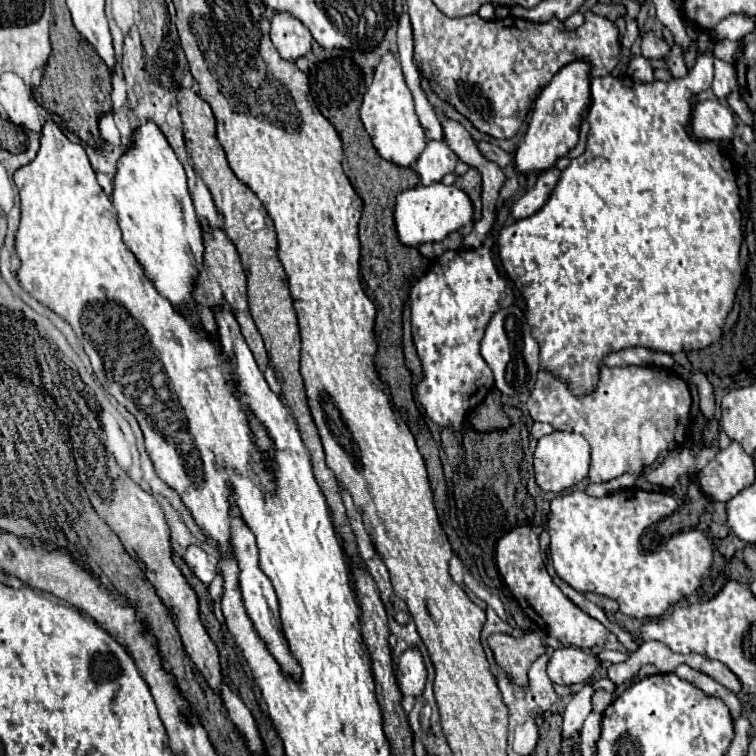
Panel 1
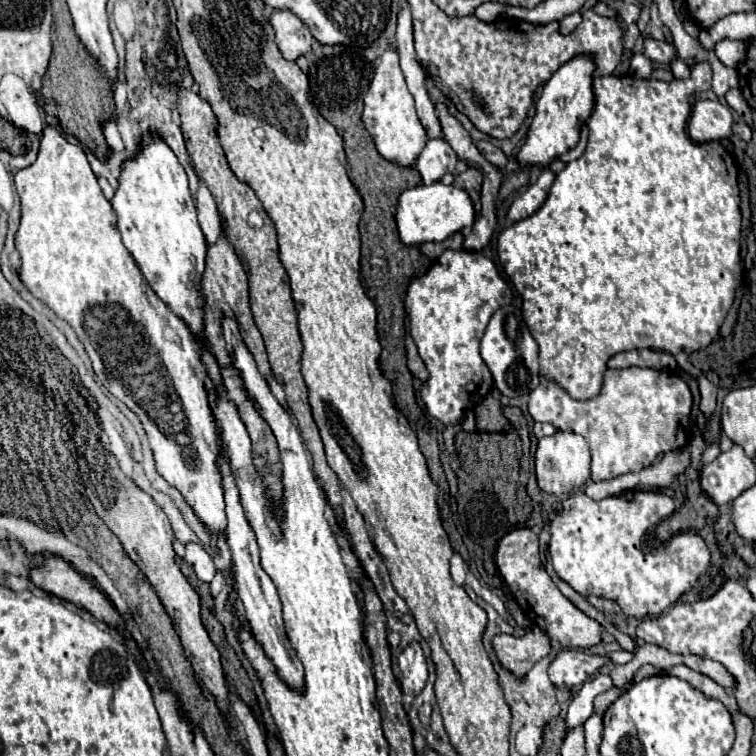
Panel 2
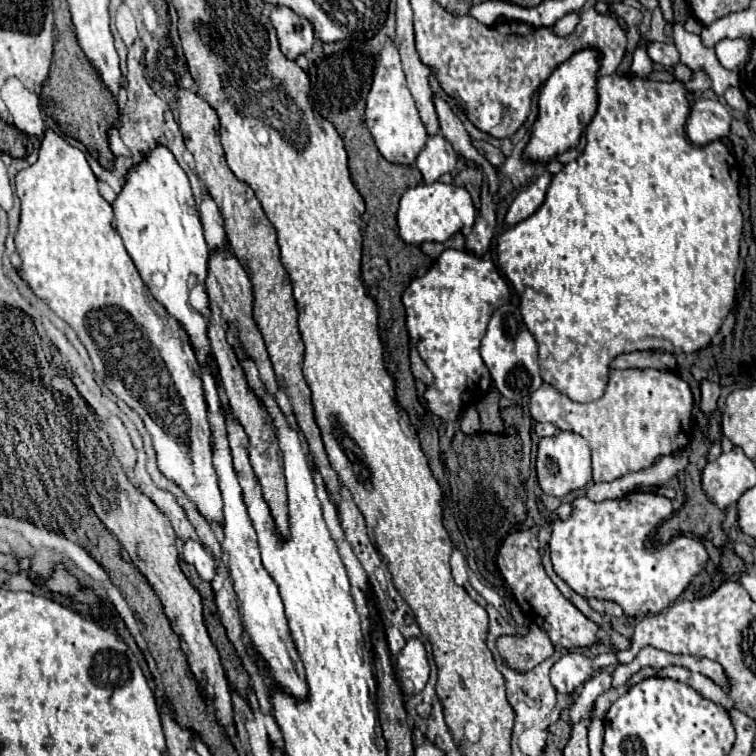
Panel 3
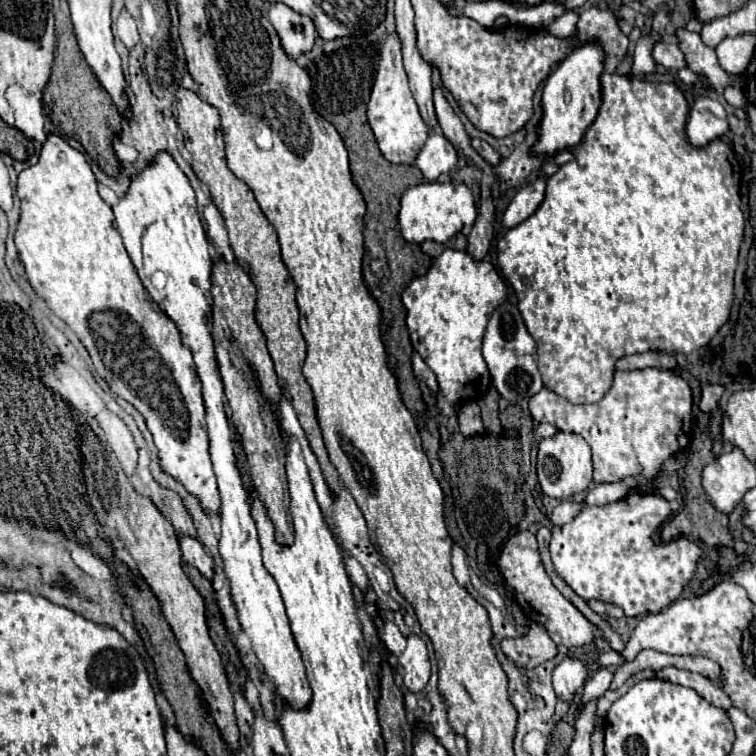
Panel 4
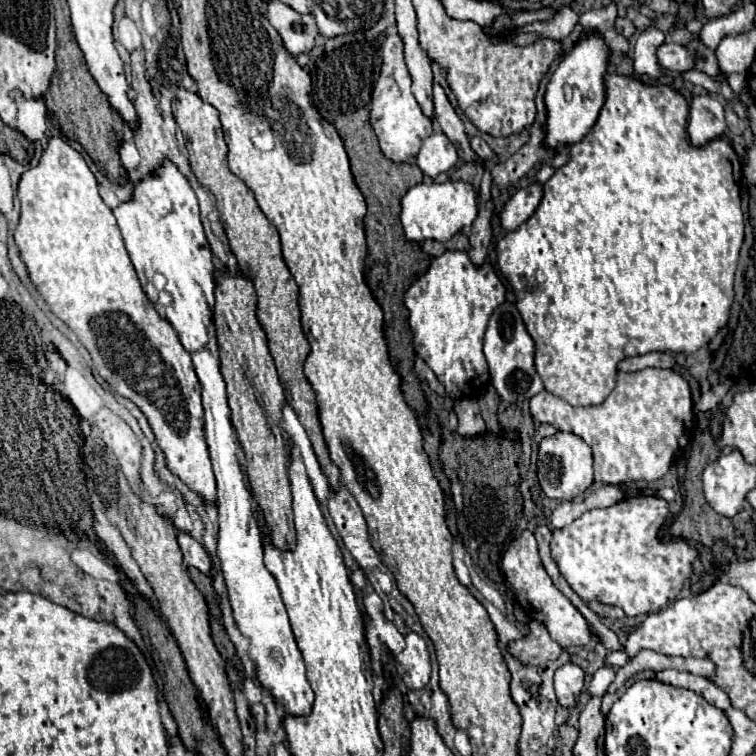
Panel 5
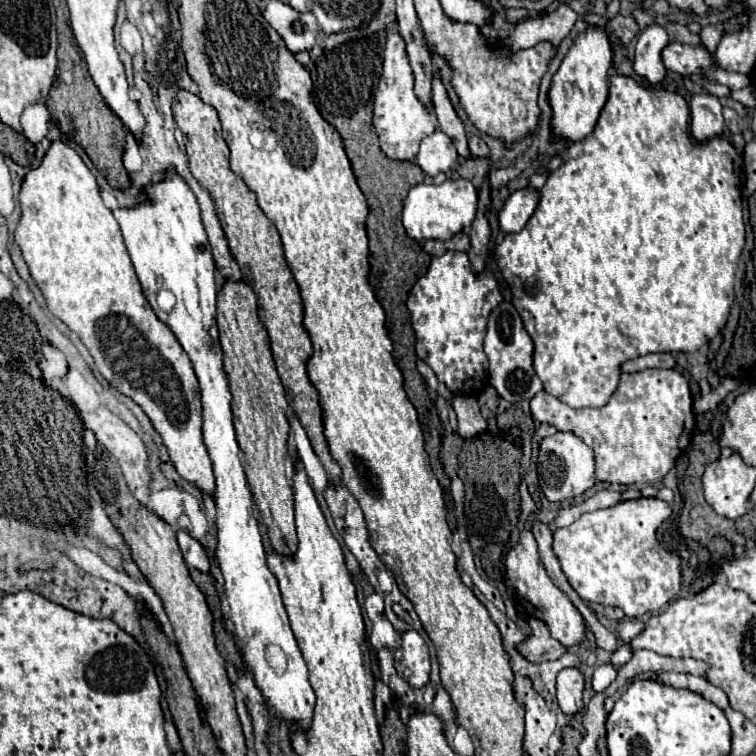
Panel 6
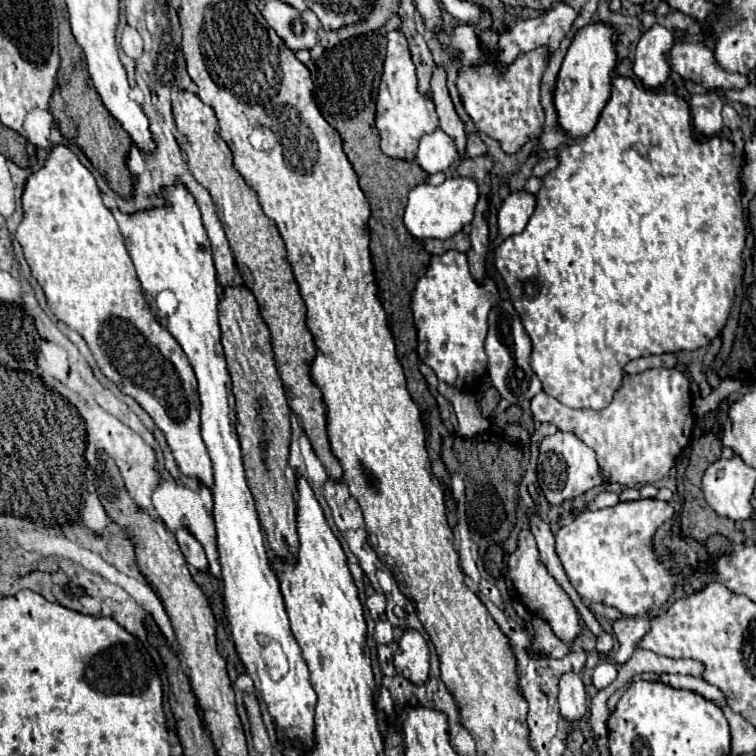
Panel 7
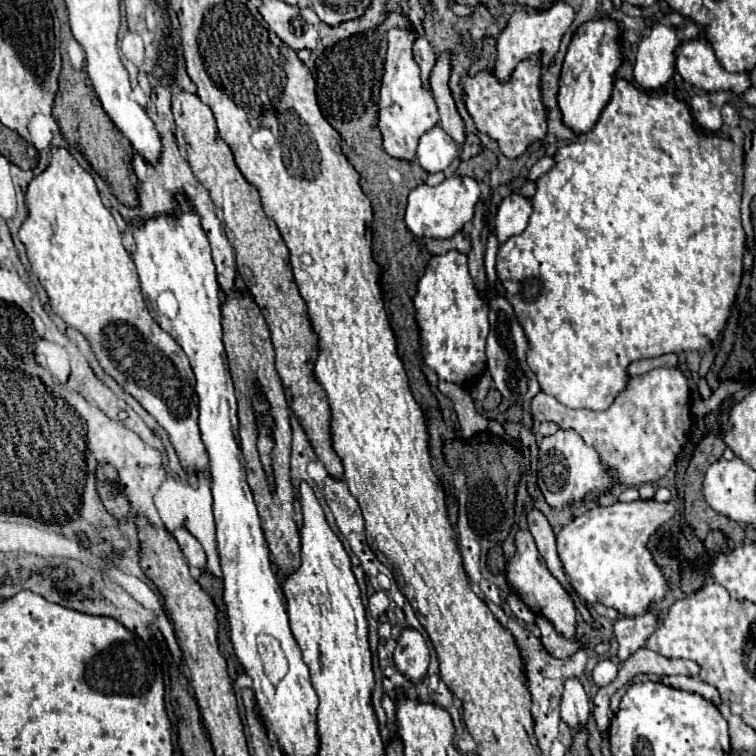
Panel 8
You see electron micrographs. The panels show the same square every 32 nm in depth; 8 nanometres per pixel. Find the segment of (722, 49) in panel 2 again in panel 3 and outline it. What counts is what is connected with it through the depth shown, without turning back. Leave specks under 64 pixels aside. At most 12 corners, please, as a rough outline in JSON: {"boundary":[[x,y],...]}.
{"boundary":[[750,38],[716,44],[724,68],[738,72],[748,60]]}

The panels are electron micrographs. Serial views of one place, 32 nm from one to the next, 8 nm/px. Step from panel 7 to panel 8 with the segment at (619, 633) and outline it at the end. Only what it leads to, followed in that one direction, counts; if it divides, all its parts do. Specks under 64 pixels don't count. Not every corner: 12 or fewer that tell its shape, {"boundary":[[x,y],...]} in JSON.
{"boundary":[[646,612],[616,620],[618,660],[628,660],[656,628]]}

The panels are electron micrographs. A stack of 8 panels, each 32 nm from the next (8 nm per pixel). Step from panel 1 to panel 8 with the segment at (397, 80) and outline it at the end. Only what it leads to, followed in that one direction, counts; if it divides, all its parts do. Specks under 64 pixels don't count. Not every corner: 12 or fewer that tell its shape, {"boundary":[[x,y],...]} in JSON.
{"boundary":[[388,32],[378,100],[382,148],[414,160],[438,124],[412,56],[414,34]]}

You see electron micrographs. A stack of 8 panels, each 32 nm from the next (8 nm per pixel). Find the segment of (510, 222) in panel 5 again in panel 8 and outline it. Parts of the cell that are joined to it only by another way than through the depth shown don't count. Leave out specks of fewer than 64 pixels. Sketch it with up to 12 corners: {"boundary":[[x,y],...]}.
{"boundary":[[522,194],[502,200],[496,214],[498,242],[524,232],[532,200]]}

